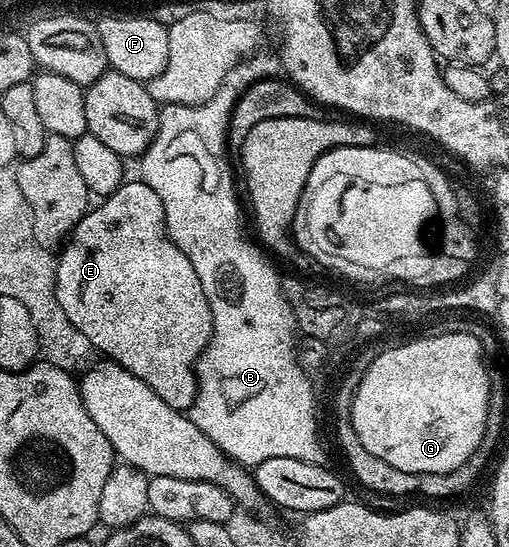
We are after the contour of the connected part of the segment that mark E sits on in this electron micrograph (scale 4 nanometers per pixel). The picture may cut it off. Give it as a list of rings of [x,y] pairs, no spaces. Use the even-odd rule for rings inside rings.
[[[139,179],[125,180],[123,185],[118,187],[109,197],[103,198],[99,203],[93,204],[88,212],[84,214],[75,227],[73,227],[70,236],[63,242],[56,259],[56,298],[58,307],[66,311],[66,319],[90,339],[93,350],[97,354],[103,355],[107,360],[121,365],[130,375],[142,379],[158,399],[164,400],[170,407],[181,411],[191,410],[194,399],[196,398],[196,363],[204,353],[209,339],[212,337],[212,312],[210,303],[206,299],[206,291],[202,291],[202,282],[198,280],[198,271],[194,271],[194,263],[183,253],[180,248],[172,241],[168,235],[168,228],[164,222],[164,208],[162,199],[154,195],[154,191],[145,181]]]

